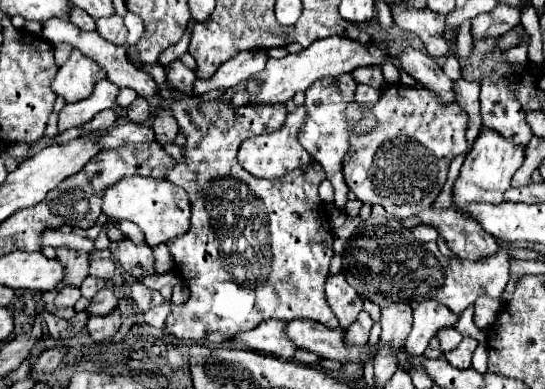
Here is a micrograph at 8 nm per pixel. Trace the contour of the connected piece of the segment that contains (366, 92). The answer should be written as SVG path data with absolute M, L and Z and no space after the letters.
M358 83L354 97L356 97L358 103L376 103L376 101L378 101L378 89L374 89L374 87L370 87L370 85Z

